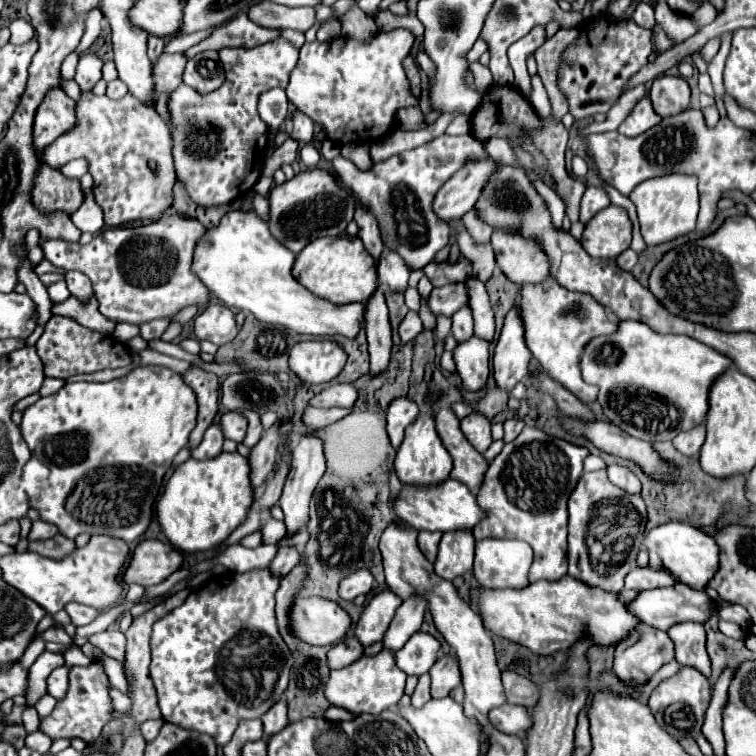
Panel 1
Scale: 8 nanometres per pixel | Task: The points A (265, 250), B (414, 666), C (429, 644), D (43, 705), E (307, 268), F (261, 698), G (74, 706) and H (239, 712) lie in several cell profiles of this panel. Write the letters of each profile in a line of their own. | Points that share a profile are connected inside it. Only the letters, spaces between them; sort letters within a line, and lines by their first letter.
A
B C
D
E
F H
G

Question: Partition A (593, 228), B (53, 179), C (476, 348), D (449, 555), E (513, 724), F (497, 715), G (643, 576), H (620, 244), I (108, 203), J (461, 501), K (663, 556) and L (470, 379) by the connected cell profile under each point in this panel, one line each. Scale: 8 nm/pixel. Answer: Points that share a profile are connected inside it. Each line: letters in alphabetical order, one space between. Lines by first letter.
A H
B
C L
D
E F
G
I
J
K

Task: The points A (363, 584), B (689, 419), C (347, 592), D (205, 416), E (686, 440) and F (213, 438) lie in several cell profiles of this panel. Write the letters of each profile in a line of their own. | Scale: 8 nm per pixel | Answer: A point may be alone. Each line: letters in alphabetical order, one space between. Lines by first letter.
A C
B
D
E
F

